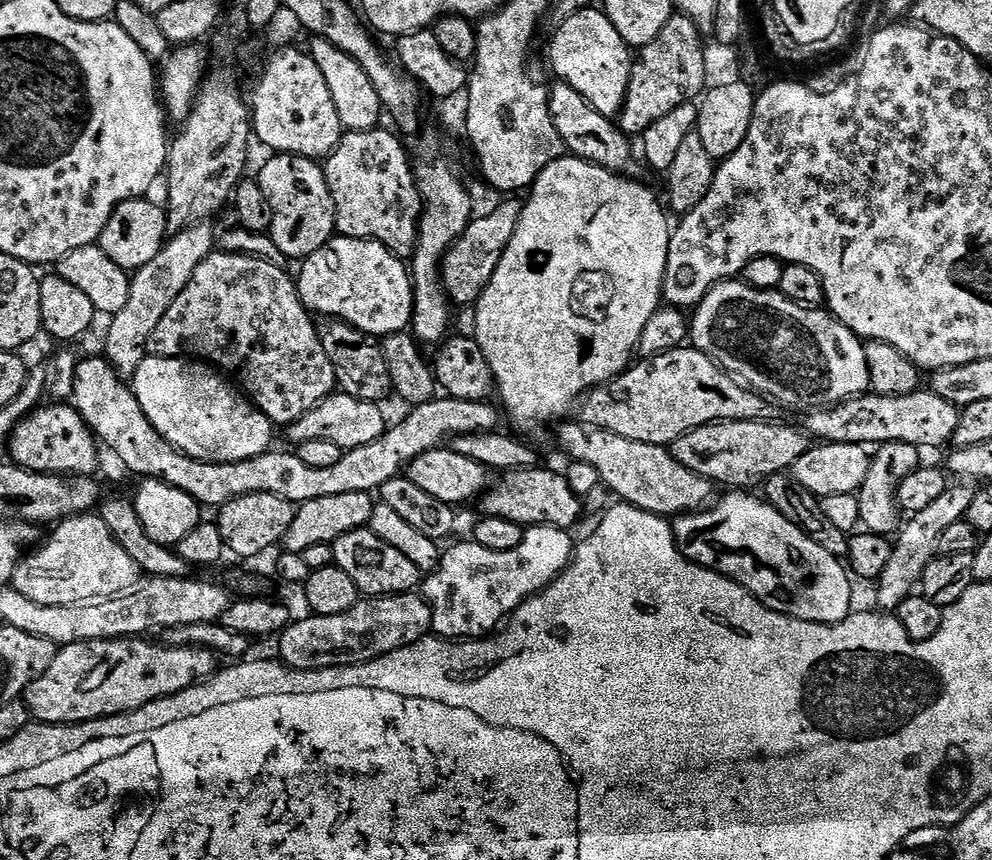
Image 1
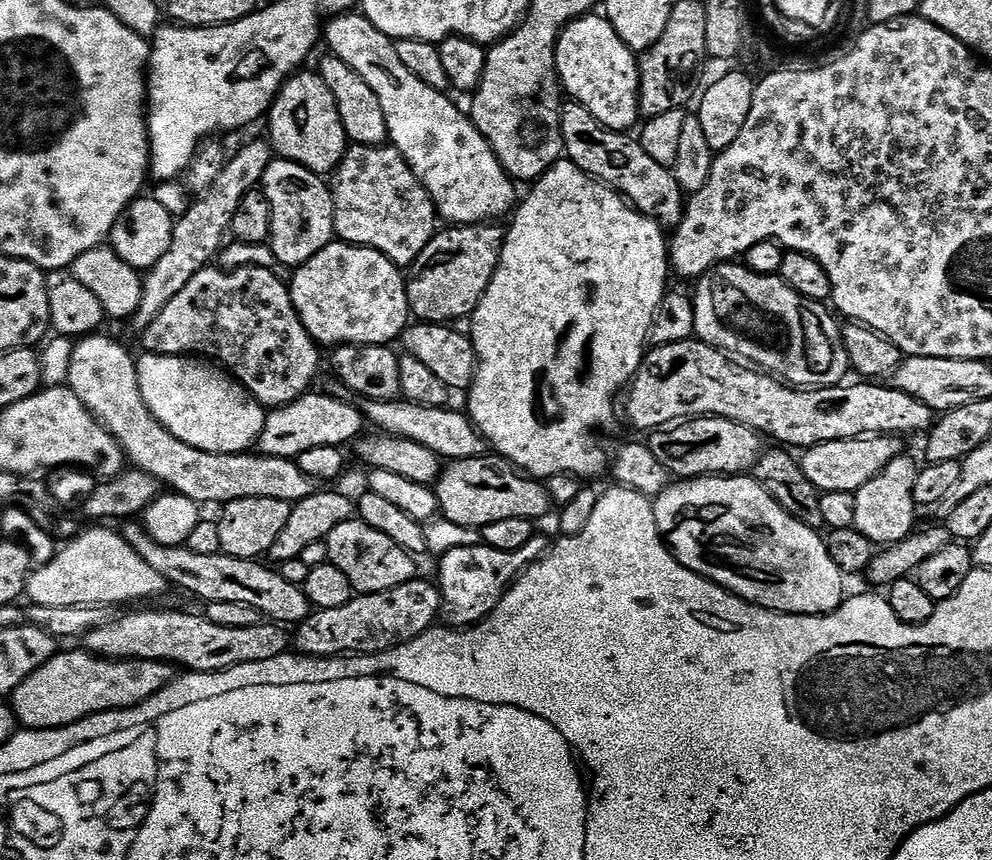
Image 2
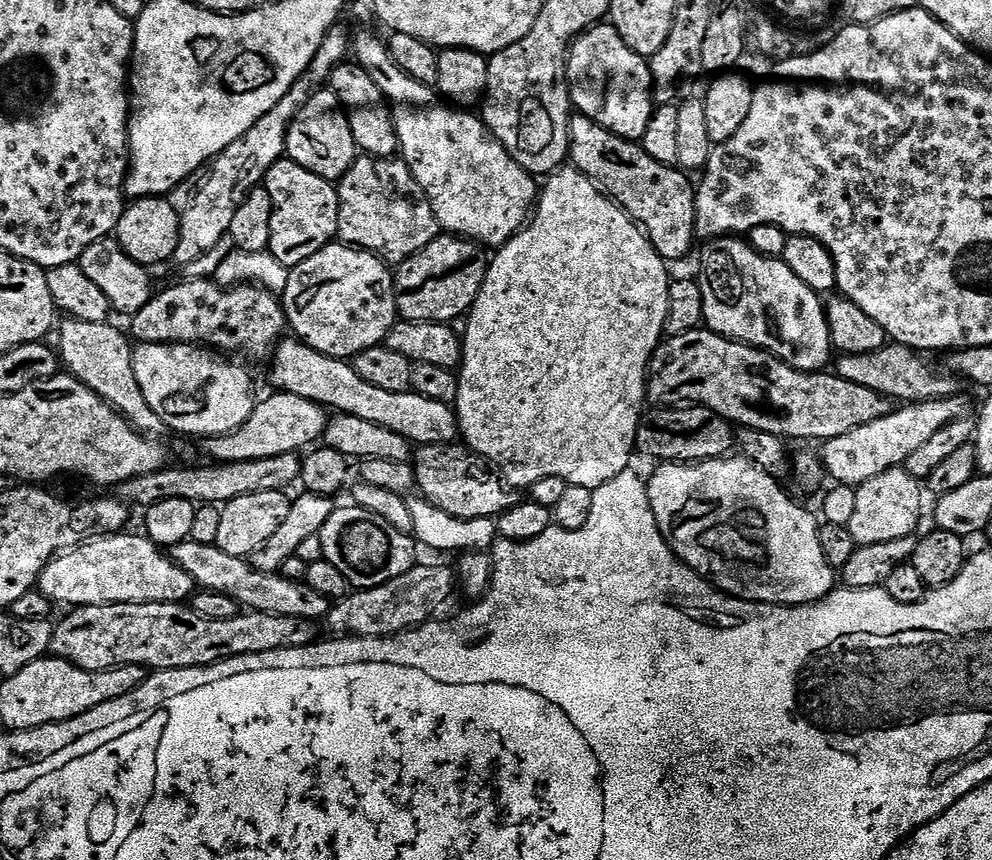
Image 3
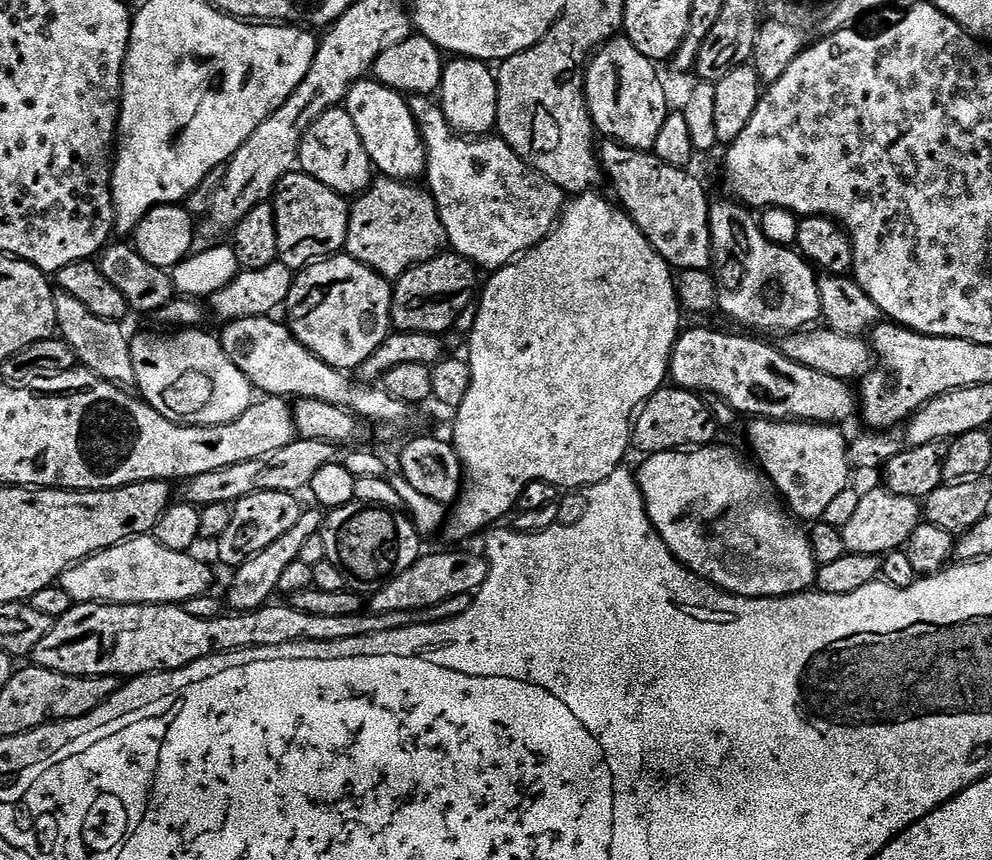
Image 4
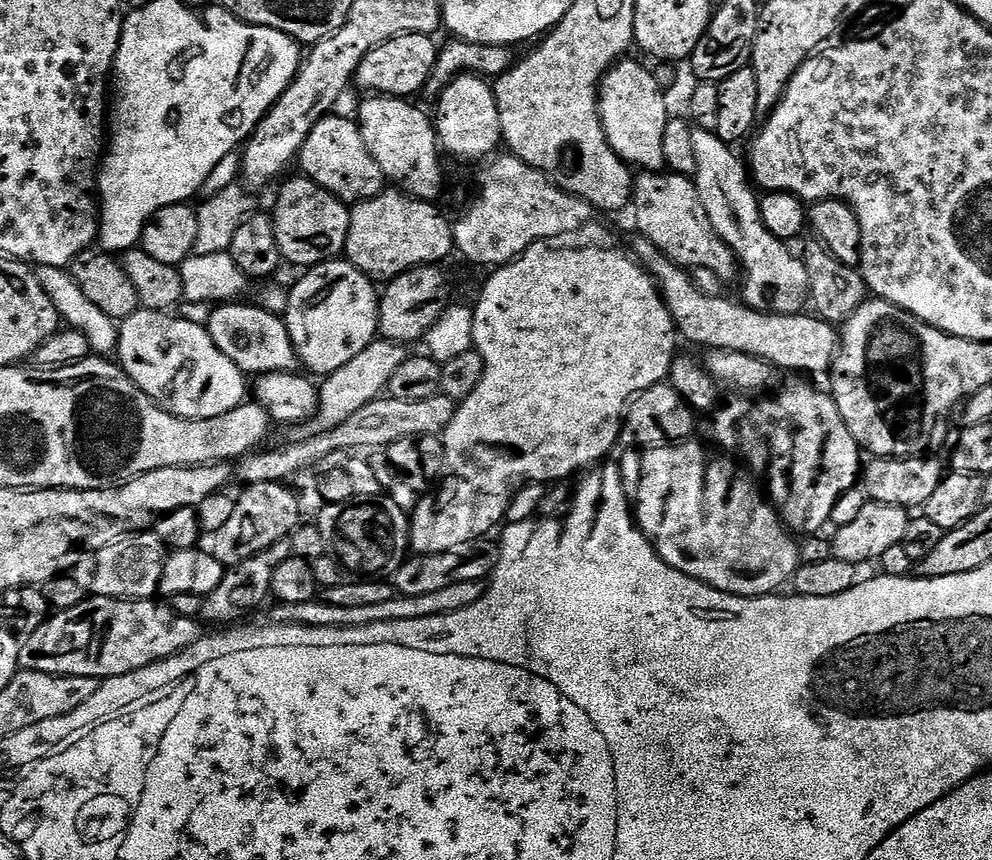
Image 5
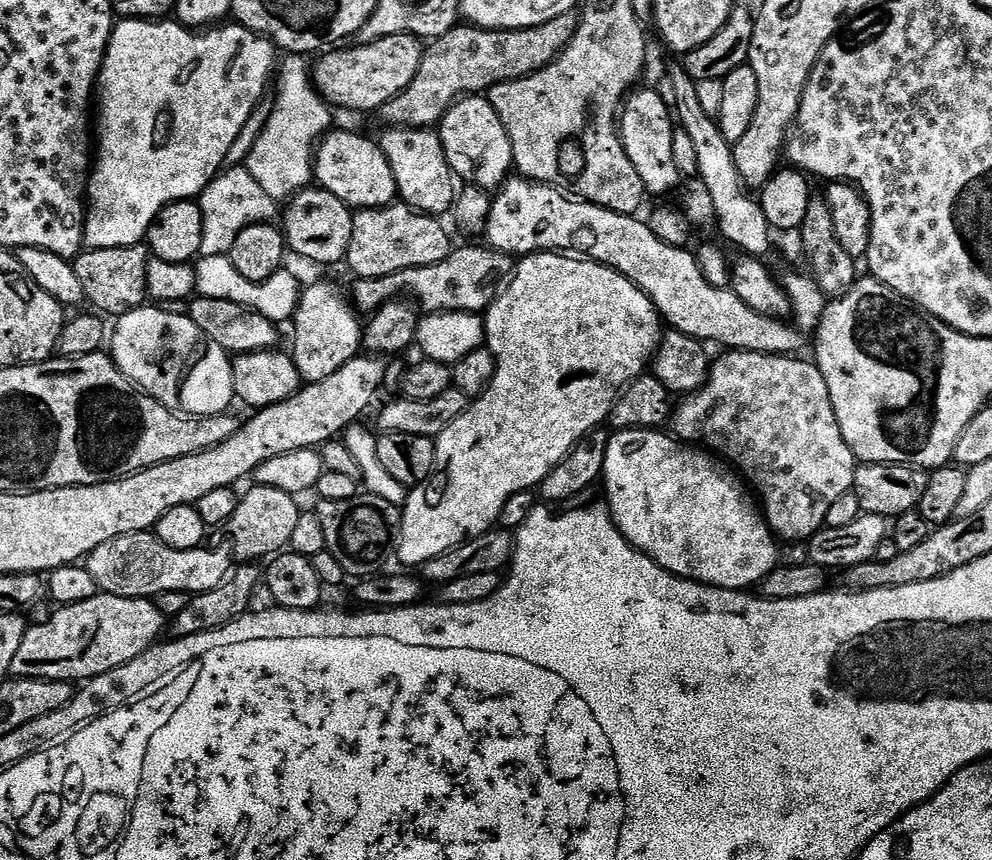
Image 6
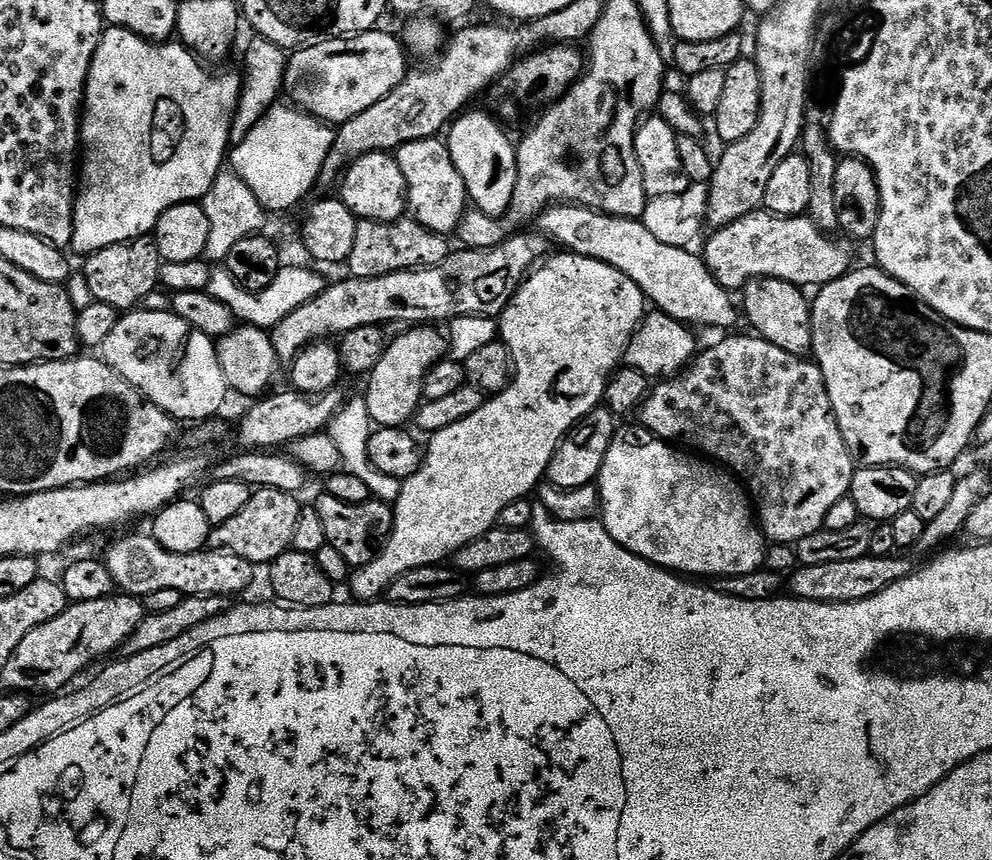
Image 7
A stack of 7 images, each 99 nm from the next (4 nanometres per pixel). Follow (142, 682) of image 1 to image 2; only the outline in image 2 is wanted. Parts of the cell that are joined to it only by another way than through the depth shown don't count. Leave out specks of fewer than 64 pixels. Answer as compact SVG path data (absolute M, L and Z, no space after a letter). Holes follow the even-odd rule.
M87 650L80 652L57 651L22 686L18 686L10 693L10 707L16 716L17 725L24 730L38 728L61 728L70 726L79 720L85 720L87 716L93 716L99 712L113 712L119 708L133 708L135 704L146 702L167 686L174 678L174 668L171 664L165 664L163 660L110 660L93 656Z

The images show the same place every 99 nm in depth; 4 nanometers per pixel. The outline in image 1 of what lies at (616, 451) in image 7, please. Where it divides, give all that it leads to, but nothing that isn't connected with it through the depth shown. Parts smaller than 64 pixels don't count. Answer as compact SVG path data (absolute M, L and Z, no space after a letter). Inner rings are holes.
M732 490L727 495L725 500L717 499L701 511L671 521L676 544L687 560L738 582L767 608L790 618L837 624L852 615L853 581L849 569L837 556L830 554L830 550L822 550L814 538L798 530L794 522L782 518L759 495L748 490Z

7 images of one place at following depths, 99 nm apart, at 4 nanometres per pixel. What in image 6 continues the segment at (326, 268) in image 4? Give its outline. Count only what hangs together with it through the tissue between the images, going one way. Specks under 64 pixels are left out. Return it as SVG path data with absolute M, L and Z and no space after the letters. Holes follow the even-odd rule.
M312 284L300 293L300 304L296 308L294 325L296 333L292 336L290 355L304 384L322 382L322 378L330 378L334 370L342 370L346 362L350 362L362 352L362 320L340 293L336 284Z

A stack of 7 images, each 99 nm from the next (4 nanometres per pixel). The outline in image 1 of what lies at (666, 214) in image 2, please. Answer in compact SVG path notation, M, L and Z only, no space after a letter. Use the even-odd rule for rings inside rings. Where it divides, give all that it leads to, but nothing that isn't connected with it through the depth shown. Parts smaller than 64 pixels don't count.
M556 82L556 85L553 83L548 94L548 105L550 118L554 118L554 126L562 138L565 149L571 155L629 178L637 175L636 168L632 165L633 141L625 136L609 117L598 114L598 110L594 110L594 106L590 106L590 102L586 102L586 98L578 94L578 90L563 82Z

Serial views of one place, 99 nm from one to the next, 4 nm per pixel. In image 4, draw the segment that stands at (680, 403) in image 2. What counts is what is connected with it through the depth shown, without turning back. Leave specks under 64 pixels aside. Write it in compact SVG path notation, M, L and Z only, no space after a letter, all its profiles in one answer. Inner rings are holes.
M692 328L689 330L681 331L680 335L676 337L676 345L672 351L672 360L668 364L670 373L670 380L675 387L684 388L687 392L694 392L697 394L707 394L708 396L717 396L726 401L733 410L744 418L759 418L761 420L802 420L814 424L831 424L833 426L843 425L843 420L848 420L853 415L854 417L858 412L858 396L855 391L852 392L847 383L838 378L830 378L830 374L818 374L818 370L810 370L806 366L802 366L798 362L794 362L790 358L784 356L783 351L779 347L776 348L772 344L767 344L767 339L753 338L748 334L740 334L744 336L731 336L728 332L715 332L712 328Z

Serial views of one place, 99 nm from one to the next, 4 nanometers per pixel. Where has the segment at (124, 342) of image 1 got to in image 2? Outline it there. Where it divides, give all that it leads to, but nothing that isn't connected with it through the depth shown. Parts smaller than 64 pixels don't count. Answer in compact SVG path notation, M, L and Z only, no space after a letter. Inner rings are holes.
M256 140L253 144L238 149L233 156L231 153L222 174L218 174L212 187L199 197L200 204L190 205L188 213L173 223L170 250L166 250L166 254L162 254L162 258L158 258L158 262L154 262L154 266L143 273L144 289L140 309L130 317L133 333L144 332L146 326L150 326L150 322L162 312L163 307L186 287L186 282L190 282L194 274L209 267L217 259L217 253L226 240L224 235L229 235L232 219L238 211L238 202L242 202L244 195L263 181L264 171L274 159L273 149L265 141L264 144Z

